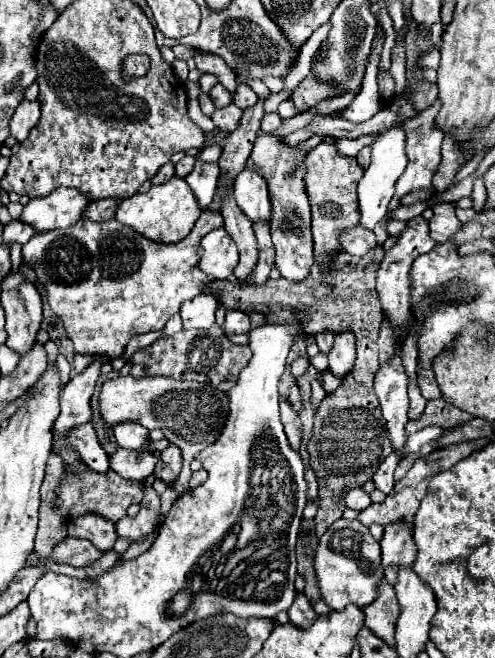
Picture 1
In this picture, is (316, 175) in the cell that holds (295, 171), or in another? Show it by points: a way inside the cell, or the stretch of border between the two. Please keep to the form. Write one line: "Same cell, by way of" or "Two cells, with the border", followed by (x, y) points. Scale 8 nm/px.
Two cells, with the border (306, 153), (306, 159), (304, 159), (306, 168), (305, 188), (310, 204), (311, 232), (315, 255)

